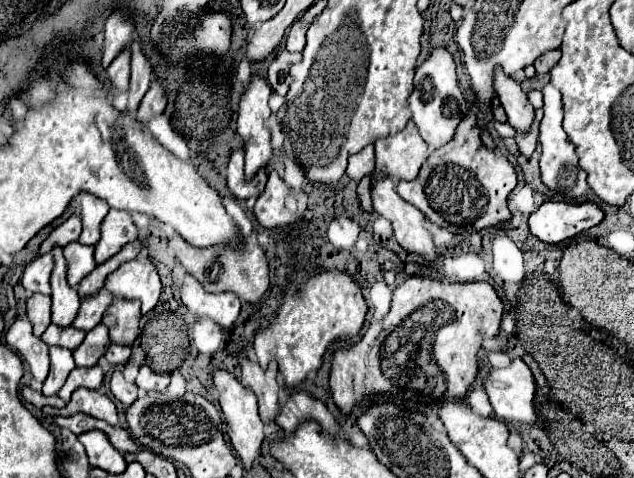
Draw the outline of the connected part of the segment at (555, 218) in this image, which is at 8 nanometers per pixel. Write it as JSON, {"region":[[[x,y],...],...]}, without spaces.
{"region":[[[544,202],[530,216],[530,232],[542,242],[558,244],[568,240],[596,224],[600,224],[604,212],[594,202]]]}

